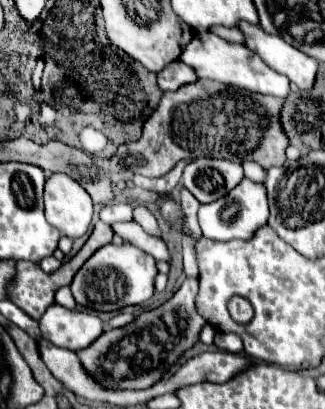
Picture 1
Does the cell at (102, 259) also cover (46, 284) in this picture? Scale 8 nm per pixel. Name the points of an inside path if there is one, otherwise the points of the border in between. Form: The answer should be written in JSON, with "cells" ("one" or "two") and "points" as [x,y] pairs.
{"cells":"two","points":[[70,286],[80,267],[100,247],[112,242]]}

